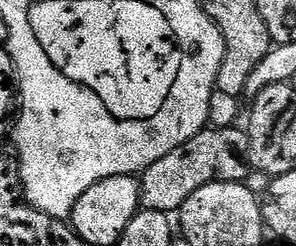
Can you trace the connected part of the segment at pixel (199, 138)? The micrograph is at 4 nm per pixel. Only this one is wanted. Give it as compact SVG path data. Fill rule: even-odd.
M207 126L174 153L154 161L139 176L140 206L145 211L176 213L198 189L211 183L244 183L250 172L250 141L247 130L239 126Z

